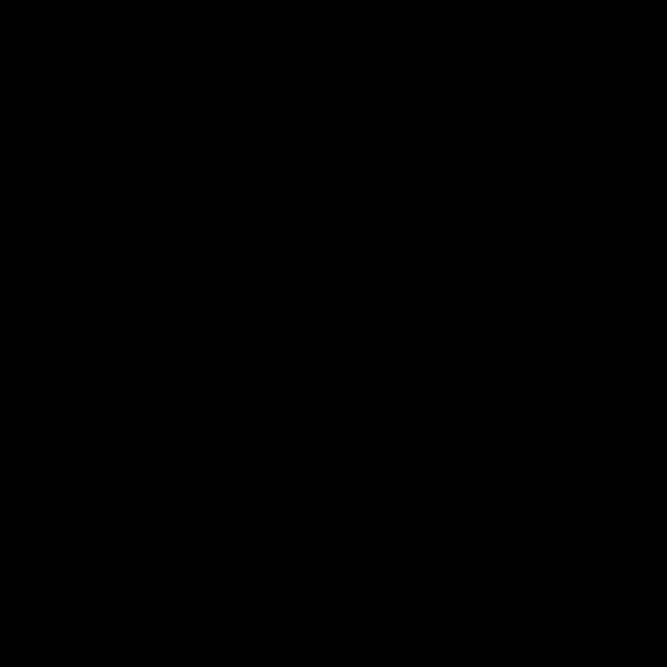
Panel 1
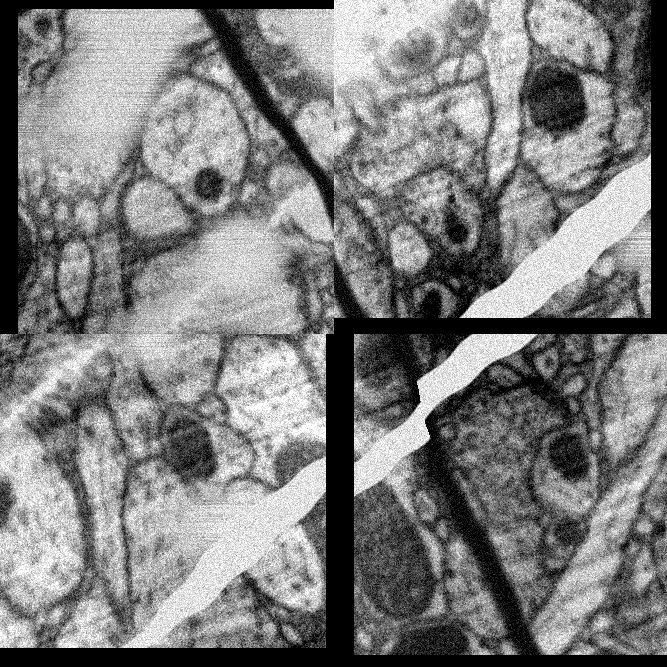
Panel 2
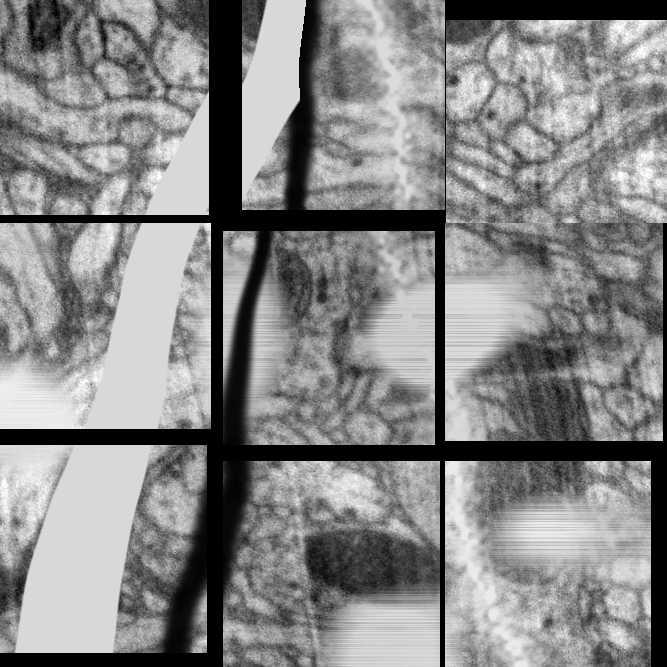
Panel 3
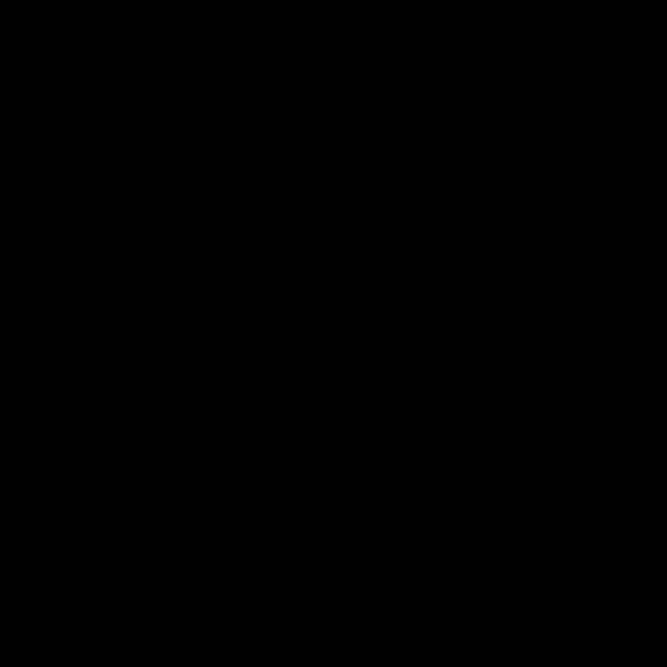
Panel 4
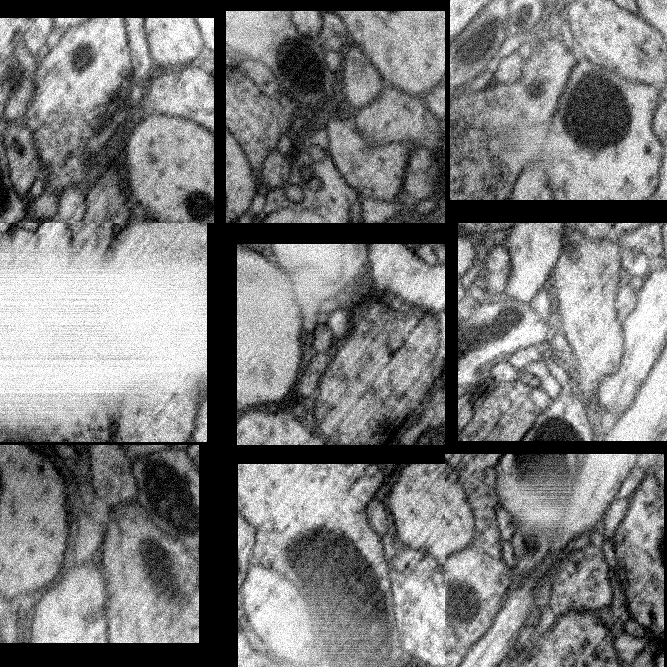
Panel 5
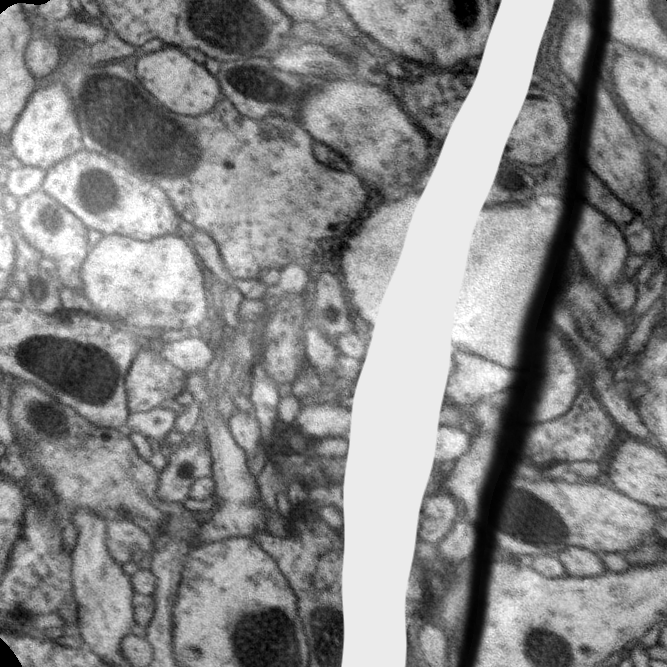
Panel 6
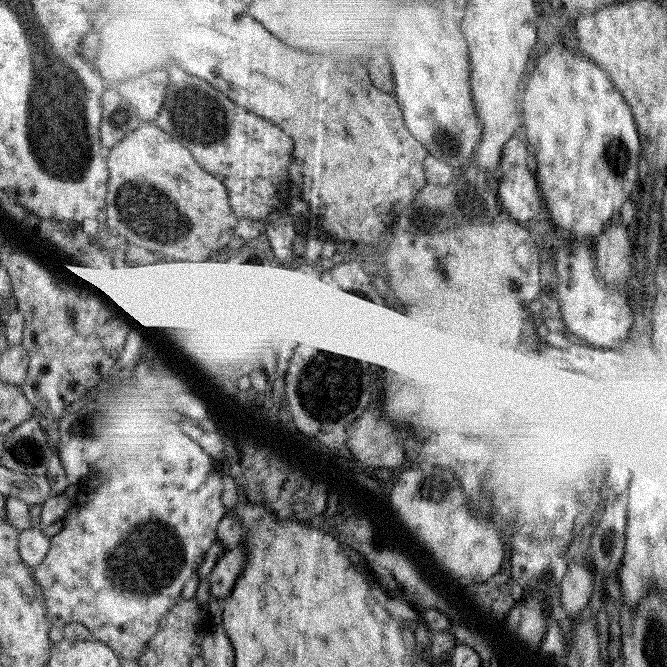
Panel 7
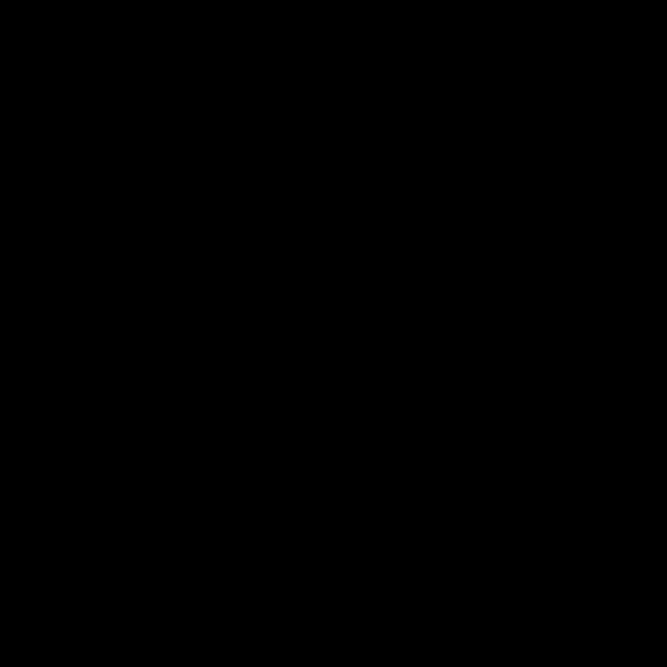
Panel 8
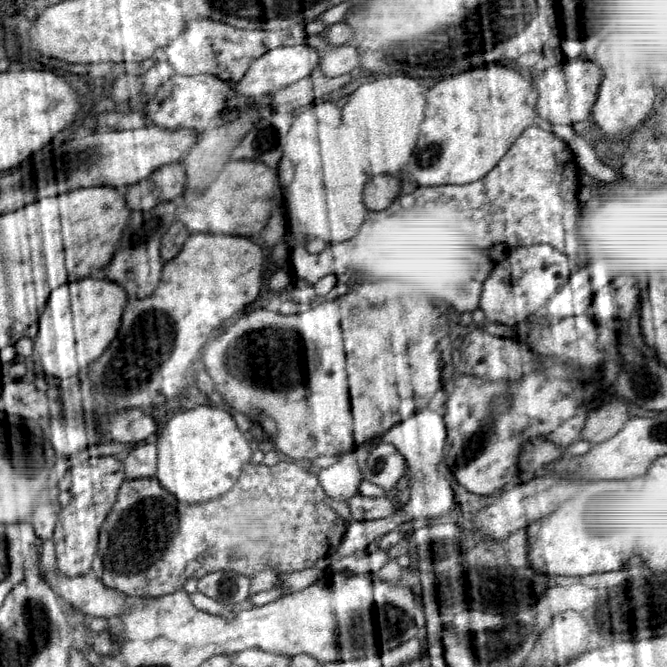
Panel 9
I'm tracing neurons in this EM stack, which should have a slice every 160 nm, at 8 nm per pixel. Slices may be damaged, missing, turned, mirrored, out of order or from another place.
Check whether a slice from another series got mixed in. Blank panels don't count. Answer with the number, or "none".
3

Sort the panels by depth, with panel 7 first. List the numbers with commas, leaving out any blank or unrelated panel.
7, 6, 5, 2, 9

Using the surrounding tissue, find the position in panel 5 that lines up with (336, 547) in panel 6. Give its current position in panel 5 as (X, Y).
(475, 143)

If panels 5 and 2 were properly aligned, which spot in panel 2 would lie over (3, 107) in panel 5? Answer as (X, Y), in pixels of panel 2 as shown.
(28, 96)

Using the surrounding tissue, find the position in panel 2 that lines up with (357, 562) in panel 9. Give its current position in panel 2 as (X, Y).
(583, 383)

